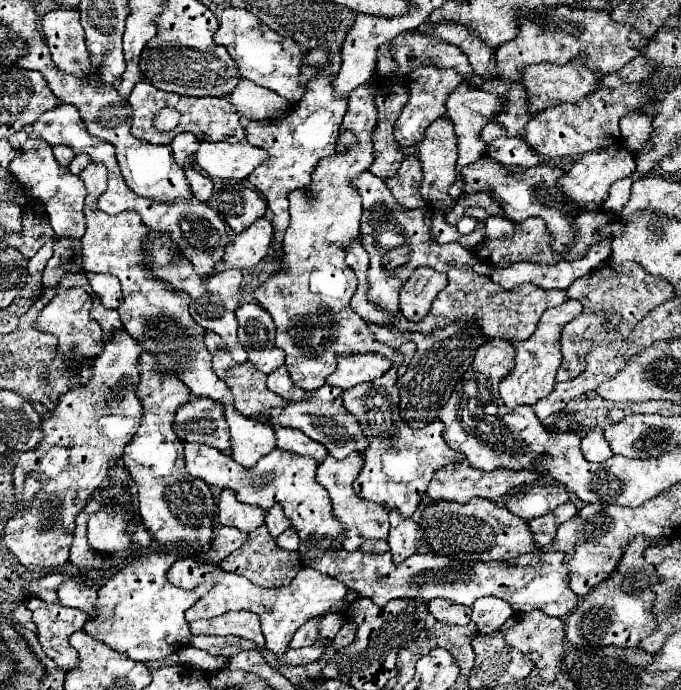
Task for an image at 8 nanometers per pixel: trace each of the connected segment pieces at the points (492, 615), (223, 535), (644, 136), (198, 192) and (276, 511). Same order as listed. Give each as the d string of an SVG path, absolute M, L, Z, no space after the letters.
M479 598L479 602L473 604L473 622L477 624L481 634L491 634L499 630L511 616L511 606L501 598Z
M219 528L213 536L211 548L207 552L203 552L203 562L207 564L219 564L221 560L225 560L233 550L237 550L243 542L245 542L247 534L241 534L239 530L233 528Z
M631 112L621 118L621 134L623 134L623 144L631 154L637 154L649 140L653 126L653 118L643 114L643 112Z
M185 166L183 170L185 170L187 180L189 180L189 184L191 184L193 196L199 198L201 202L207 202L209 196L211 196L211 192L213 192L213 182L211 182L211 178L203 176L203 174L197 172L193 166Z
M273 506L271 510L267 510L265 526L269 528L269 534L273 538L277 538L281 532L285 532L287 528L291 528L291 520L283 514L283 508L281 506Z

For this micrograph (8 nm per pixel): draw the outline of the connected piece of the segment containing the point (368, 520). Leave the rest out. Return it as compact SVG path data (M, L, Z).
M349 454L345 460L337 460L333 456L327 456L325 462L317 468L317 482L329 492L333 514L345 528L345 540L343 540L341 548L347 550L347 552L357 550L369 538L385 540L387 532L389 532L389 514L387 514L387 510L383 510L381 504L373 504L373 502L367 502L363 498L357 498L355 492L353 492L351 484L359 476L361 468L363 468L361 454Z

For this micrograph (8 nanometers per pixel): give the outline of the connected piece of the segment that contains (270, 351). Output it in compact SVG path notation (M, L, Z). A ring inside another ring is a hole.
M243 304L237 308L239 340L249 354L249 362L257 370L271 374L285 364L285 354L275 346L273 318L259 304Z

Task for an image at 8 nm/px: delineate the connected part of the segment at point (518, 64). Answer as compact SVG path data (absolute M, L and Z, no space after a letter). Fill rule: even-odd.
M559 6L555 10L547 10L543 14L543 20L543 24L537 24L535 16L527 18L519 14L519 34L495 50L499 78L507 82L519 82L521 72L531 64L549 62L563 66L567 62L573 62L577 56L583 56L583 64L591 72L611 74L615 70L621 70L631 58L639 56L645 44L649 44L649 40L631 26L613 22L609 12L605 10L575 10L571 6Z

